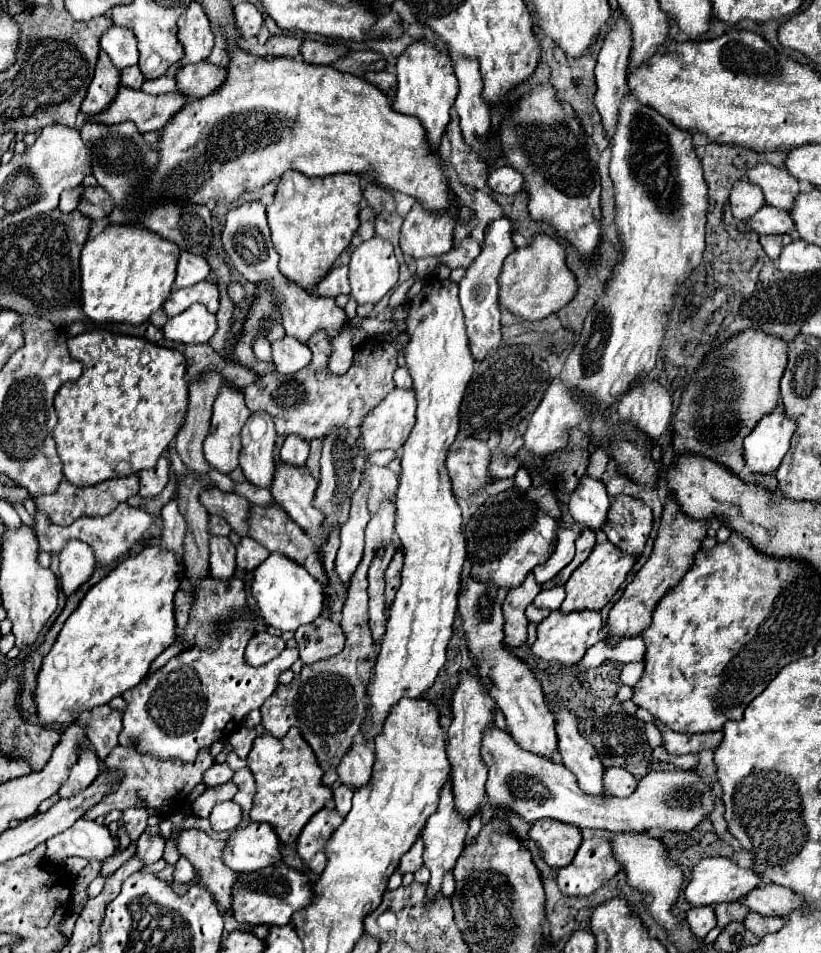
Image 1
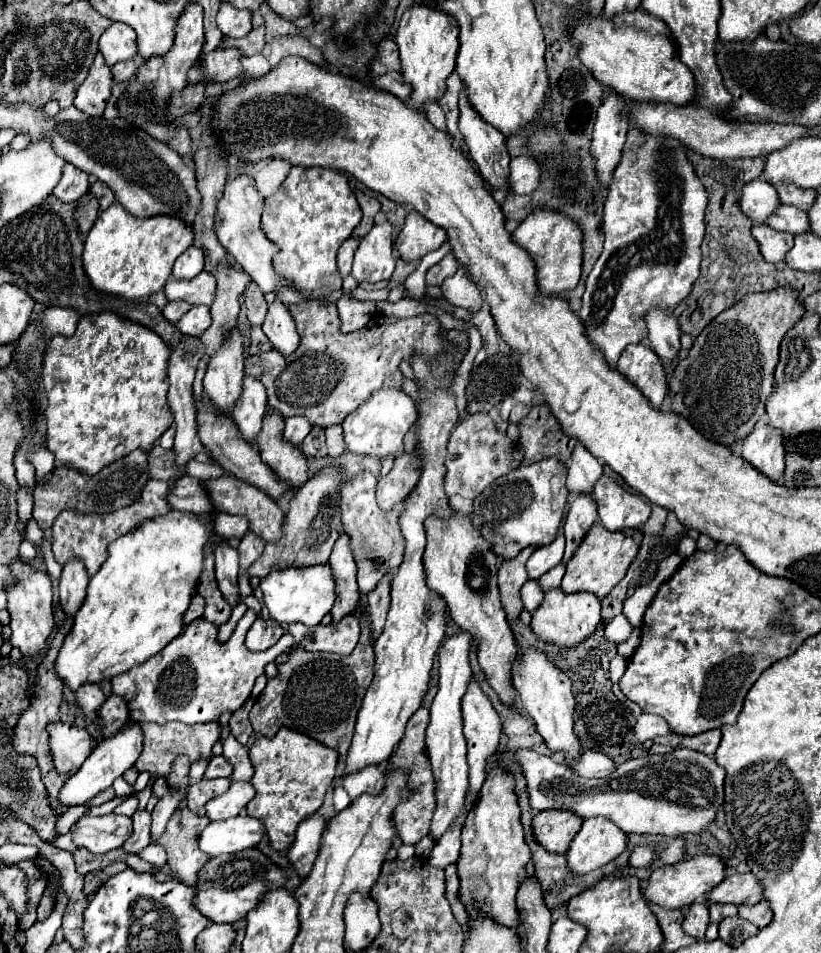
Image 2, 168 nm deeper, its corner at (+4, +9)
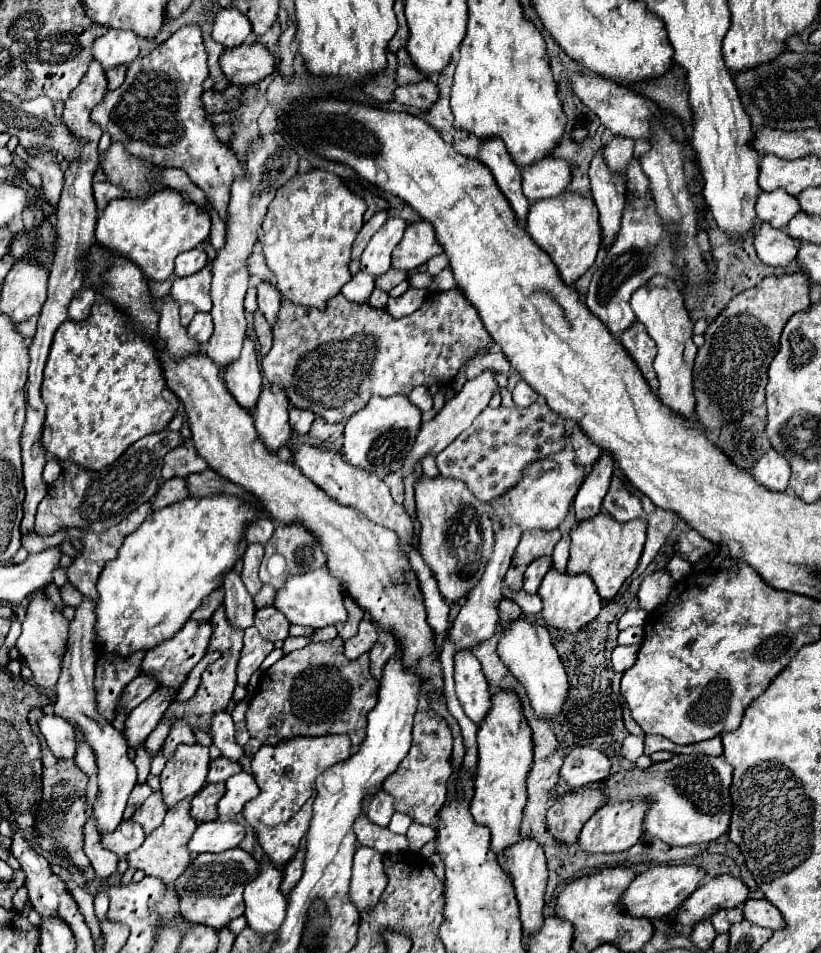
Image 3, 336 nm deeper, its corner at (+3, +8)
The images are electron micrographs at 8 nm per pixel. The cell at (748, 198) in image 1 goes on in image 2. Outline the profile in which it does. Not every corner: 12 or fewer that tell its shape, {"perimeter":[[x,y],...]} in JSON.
{"perimeter":[[758,178],[742,188],[740,208],[756,222],[780,206],[772,184]]}

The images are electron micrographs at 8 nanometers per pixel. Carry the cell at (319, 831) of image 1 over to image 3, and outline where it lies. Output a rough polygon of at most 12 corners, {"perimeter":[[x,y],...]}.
{"perimeter":[[305,847],[283,869],[283,893],[303,875]]}

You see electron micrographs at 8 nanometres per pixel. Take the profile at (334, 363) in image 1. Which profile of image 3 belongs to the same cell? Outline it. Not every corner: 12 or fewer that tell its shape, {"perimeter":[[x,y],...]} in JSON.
{"perimeter":[[357,273],[341,293],[359,305],[369,303],[375,279]]}

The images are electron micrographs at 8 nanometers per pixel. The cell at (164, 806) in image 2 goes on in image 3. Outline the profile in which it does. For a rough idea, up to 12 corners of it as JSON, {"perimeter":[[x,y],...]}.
{"perimeter":[[177,747],[161,773],[167,809],[205,787],[209,749]]}

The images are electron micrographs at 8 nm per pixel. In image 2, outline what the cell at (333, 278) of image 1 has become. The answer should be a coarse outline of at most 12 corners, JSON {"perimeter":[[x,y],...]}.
{"perimeter":[[350,238],[338,250],[338,270],[342,278],[350,274],[354,252],[360,240]]}

